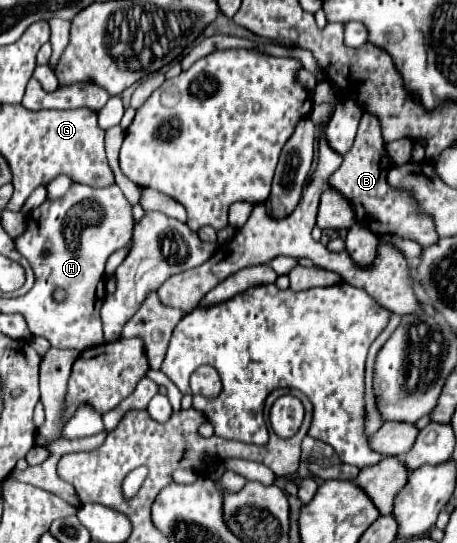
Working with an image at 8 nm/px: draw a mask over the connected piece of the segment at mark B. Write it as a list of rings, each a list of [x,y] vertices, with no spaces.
[[[363,114],[355,136],[355,144],[347,152],[347,156],[343,156],[343,164],[329,176],[329,186],[341,192],[361,214],[369,214],[377,226],[371,230],[377,232],[379,236],[399,234],[403,238],[419,242],[421,246],[429,246],[437,242],[433,220],[429,216],[419,216],[415,208],[415,200],[409,200],[407,192],[395,192],[393,188],[389,188],[387,184],[389,168],[391,168],[391,160],[385,152],[385,144],[379,132],[379,120],[375,120],[375,116]]]

